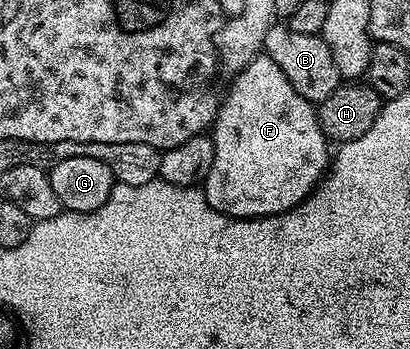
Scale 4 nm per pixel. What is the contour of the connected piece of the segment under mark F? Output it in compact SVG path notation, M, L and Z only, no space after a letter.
M265 54L256 56L255 60L246 64L232 80L235 81L232 82L227 97L221 100L217 108L213 125L213 139L215 141L213 166L209 166L209 174L207 179L203 181L201 190L207 195L209 206L213 206L213 210L226 216L235 216L238 220L254 220L257 216L278 216L280 212L287 212L290 208L299 205L311 193L311 189L319 183L324 173L328 171L329 152L327 156L327 147L329 147L329 141L323 135L319 125L319 113L316 105L312 104L310 100L301 98L301 94L297 94L297 90L293 90L293 86L289 86L289 78L285 78L285 74L281 74L281 70L277 67L277 62L273 62L273 58L269 58Z

